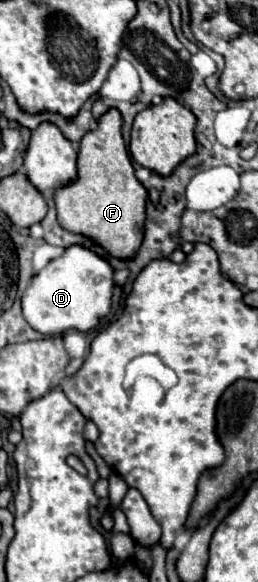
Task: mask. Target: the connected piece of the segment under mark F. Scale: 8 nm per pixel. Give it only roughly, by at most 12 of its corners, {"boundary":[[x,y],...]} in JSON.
{"boundary":[[121,112],[79,142],[77,180],[55,190],[59,224],[131,258],[147,192]]}

